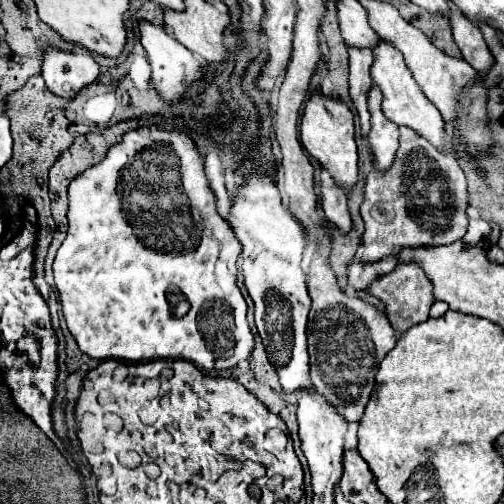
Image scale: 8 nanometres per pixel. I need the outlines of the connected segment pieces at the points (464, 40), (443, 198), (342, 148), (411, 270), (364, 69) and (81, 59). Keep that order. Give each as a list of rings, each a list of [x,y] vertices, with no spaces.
[[[454,16],[454,32],[452,32],[458,48],[464,54],[464,60],[476,70],[476,72],[490,72],[496,64],[492,52],[488,50],[482,32],[464,16]]]
[[[445,121],[444,144],[446,152],[438,152],[428,140],[422,140],[416,132],[410,132],[410,128],[402,126],[400,128],[400,148],[396,152],[396,160],[386,172],[378,172],[370,168],[370,174],[366,178],[366,198],[362,202],[360,214],[364,220],[364,246],[360,250],[362,264],[364,262],[376,262],[378,258],[386,258],[386,254],[394,256],[402,250],[418,250],[418,248],[428,248],[428,246],[444,246],[460,240],[466,230],[468,230],[468,190],[466,190],[466,176],[454,160],[454,155],[450,152],[450,140],[454,136],[454,122]]]
[[[310,98],[304,106],[300,124],[300,140],[310,156],[314,156],[334,178],[338,188],[352,190],[358,182],[358,146],[354,140],[354,120],[348,106],[340,100]]]
[[[414,262],[398,264],[392,272],[370,282],[370,288],[366,288],[364,292],[376,296],[386,306],[386,318],[396,332],[406,332],[406,328],[412,328],[414,324],[426,320],[430,306],[436,300],[432,294],[432,282],[428,280],[426,272]]]
[[[350,48],[350,96],[352,96],[352,102],[360,116],[364,140],[368,140],[368,132],[370,132],[370,126],[368,126],[370,112],[366,106],[366,98],[372,88],[370,70],[372,70],[372,52],[362,52],[356,48]]]
[[[46,48],[42,56],[42,78],[50,92],[72,100],[80,90],[100,78],[94,56],[86,52],[58,52]]]

